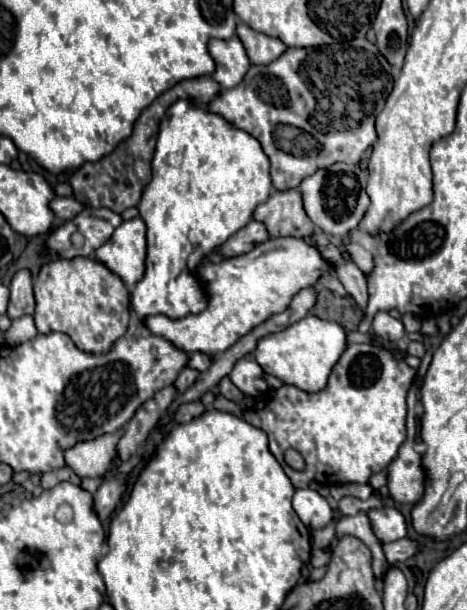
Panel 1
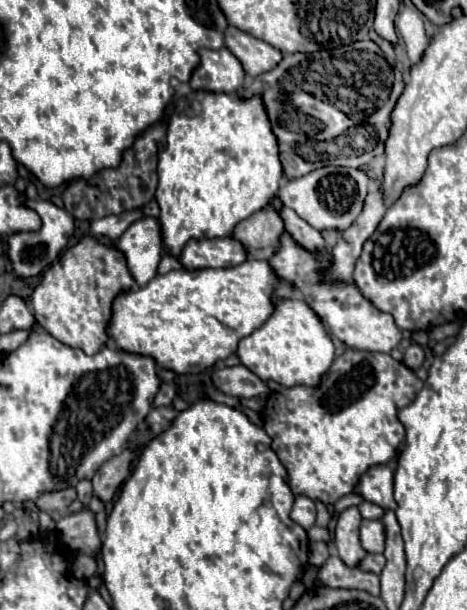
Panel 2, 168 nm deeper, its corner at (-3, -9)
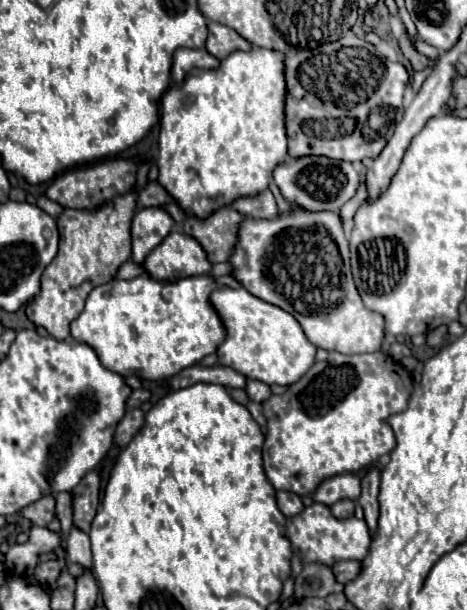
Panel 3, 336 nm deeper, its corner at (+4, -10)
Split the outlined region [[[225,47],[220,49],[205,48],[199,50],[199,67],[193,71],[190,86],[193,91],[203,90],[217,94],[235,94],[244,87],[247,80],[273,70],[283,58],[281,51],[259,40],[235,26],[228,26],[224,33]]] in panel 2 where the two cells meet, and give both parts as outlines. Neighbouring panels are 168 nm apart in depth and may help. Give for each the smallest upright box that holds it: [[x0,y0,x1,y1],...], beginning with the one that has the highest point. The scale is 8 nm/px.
[[224,26,283,80],[190,47,247,94]]

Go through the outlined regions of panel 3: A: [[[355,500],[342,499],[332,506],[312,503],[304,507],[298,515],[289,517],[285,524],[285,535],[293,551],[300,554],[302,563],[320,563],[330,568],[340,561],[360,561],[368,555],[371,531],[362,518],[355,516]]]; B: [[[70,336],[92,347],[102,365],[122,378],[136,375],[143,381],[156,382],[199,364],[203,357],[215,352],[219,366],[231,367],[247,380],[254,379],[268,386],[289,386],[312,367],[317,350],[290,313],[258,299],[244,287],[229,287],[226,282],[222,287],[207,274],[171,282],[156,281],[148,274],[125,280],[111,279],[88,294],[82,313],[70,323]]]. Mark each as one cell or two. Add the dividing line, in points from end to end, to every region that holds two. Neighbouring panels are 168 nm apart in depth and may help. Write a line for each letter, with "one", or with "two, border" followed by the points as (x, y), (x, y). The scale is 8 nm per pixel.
A: two, border (330, 506), (330, 511), (337, 518), (354, 516)
B: two, border (219, 284), (208, 295), (208, 304), (219, 319), (222, 331), (215, 352)

